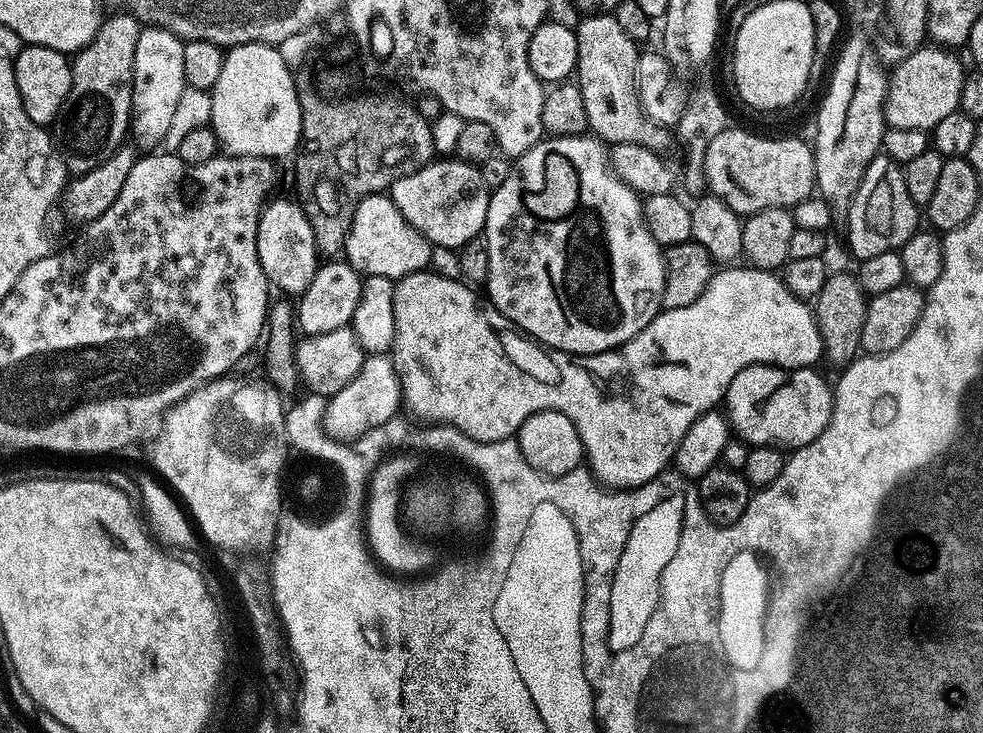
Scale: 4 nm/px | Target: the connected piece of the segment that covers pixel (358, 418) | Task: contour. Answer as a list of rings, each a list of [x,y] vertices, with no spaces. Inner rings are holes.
[[[368,354],[365,355],[364,364],[356,377],[327,401],[326,428],[337,438],[348,438],[344,436],[359,438],[370,429],[390,422],[401,411],[400,408],[402,408],[400,378],[391,355]]]

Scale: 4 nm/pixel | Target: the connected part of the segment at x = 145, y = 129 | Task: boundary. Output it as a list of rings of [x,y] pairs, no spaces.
[[[141,27],[138,46],[134,46],[134,74],[132,75],[132,118],[130,134],[142,150],[161,147],[170,128],[177,103],[186,87],[182,70],[182,50],[185,41],[165,28]]]

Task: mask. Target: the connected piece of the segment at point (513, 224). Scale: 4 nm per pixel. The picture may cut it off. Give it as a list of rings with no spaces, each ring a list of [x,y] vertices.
[[[549,135],[526,150],[526,154],[515,157],[510,178],[506,178],[506,182],[502,182],[502,186],[491,193],[482,235],[490,254],[490,270],[486,281],[487,299],[525,336],[531,336],[536,343],[543,344],[549,350],[571,352],[573,356],[593,356],[599,352],[609,352],[637,336],[662,310],[664,254],[661,245],[657,244],[646,226],[641,197],[625,180],[616,175],[605,141],[595,135]]]

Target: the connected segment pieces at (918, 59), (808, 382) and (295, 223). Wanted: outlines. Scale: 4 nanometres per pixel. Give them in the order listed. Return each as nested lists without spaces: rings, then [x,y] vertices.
[[[921,46],[909,52],[906,59],[895,65],[896,69],[891,69],[888,96],[884,100],[884,123],[887,127],[928,132],[936,128],[946,114],[954,114],[960,108],[966,67],[952,53],[955,51],[944,46],[928,47]]]
[[[755,364],[739,372],[734,382],[730,382],[726,397],[726,415],[731,431],[735,435],[737,432],[744,439],[741,441],[748,446],[771,444],[783,446],[785,449],[792,448],[788,450],[799,450],[814,442],[814,438],[818,438],[818,434],[822,434],[822,430],[826,430],[826,426],[832,420],[834,399],[833,385],[827,384],[816,371],[815,367],[777,368],[774,364]]]
[[[295,199],[271,200],[263,205],[258,222],[256,249],[260,265],[273,289],[281,288],[284,294],[299,294],[310,286],[318,267],[314,232]]]

